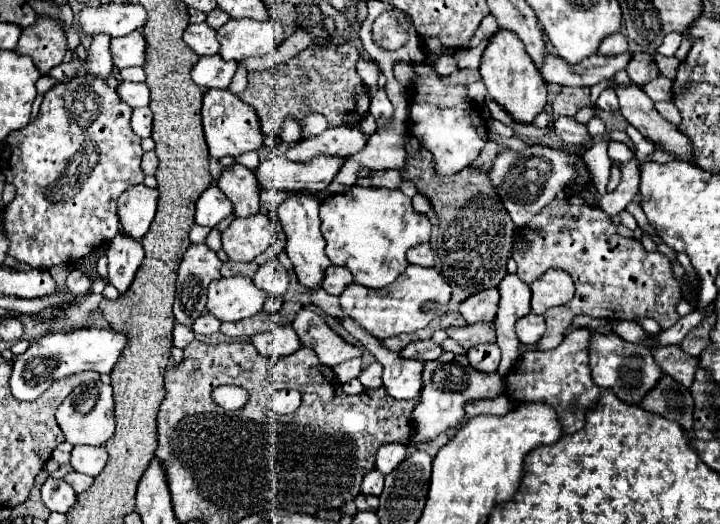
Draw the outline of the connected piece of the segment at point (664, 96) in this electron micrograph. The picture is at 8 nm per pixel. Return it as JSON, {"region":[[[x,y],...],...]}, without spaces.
{"region":[[[660,74],[658,78],[654,78],[654,80],[648,82],[646,86],[642,86],[642,90],[644,90],[654,102],[658,102],[658,100],[670,100],[670,98],[672,98],[672,80]]]}

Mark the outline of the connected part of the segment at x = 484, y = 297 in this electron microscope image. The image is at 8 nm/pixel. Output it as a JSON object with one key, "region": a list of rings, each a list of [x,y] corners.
{"region":[[[498,288],[482,290],[482,292],[466,298],[466,300],[460,304],[460,314],[466,318],[468,324],[492,322],[492,320],[496,318],[498,300],[500,300]]]}

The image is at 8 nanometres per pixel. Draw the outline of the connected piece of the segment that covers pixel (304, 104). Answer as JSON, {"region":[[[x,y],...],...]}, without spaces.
{"region":[[[300,6],[296,10],[300,14],[300,26],[316,38],[316,44],[298,52],[286,64],[248,74],[248,88],[240,94],[240,100],[256,110],[258,118],[262,120],[262,132],[276,138],[282,132],[282,120],[286,116],[294,116],[300,122],[304,116],[318,112],[328,118],[330,128],[358,124],[368,114],[370,106],[366,84],[356,72],[356,62],[360,58],[358,48],[350,46],[348,42],[336,48],[324,48],[324,42],[330,38],[330,34],[324,28],[324,16],[320,8]]]}

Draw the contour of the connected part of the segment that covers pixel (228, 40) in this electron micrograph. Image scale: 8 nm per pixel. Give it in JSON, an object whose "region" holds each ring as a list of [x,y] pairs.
{"region":[[[228,20],[218,30],[222,60],[244,60],[250,56],[270,54],[284,40],[284,32],[278,20]]]}

